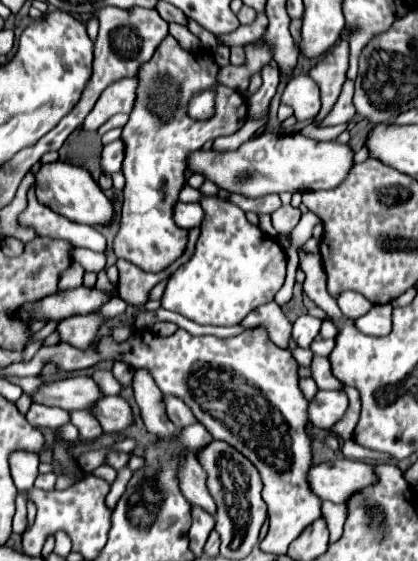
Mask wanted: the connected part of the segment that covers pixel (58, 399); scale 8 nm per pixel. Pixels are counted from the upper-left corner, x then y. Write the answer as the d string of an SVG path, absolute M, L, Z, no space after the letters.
M64 378L44 384L38 394L32 396L34 402L46 406L58 406L68 412L88 410L102 398L100 386L90 378Z

